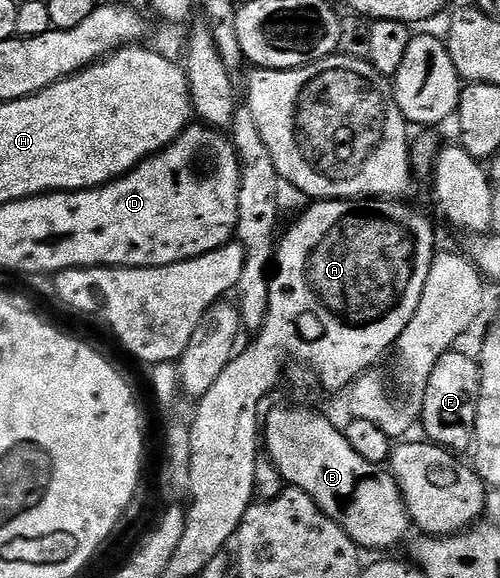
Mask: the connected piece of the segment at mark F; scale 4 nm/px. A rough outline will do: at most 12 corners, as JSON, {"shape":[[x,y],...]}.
{"shape":[[438,357],[420,423],[453,453],[476,438],[480,364]]}

